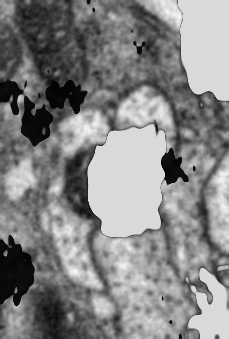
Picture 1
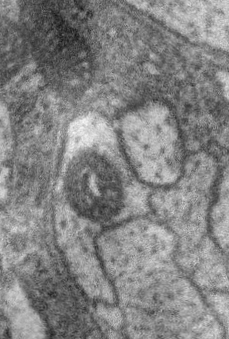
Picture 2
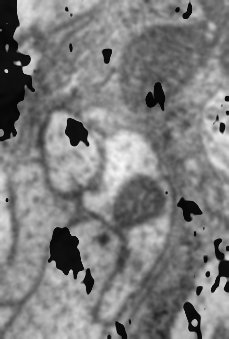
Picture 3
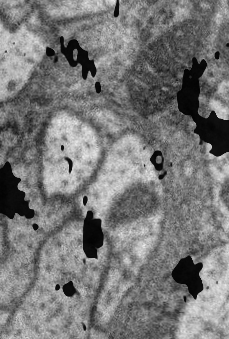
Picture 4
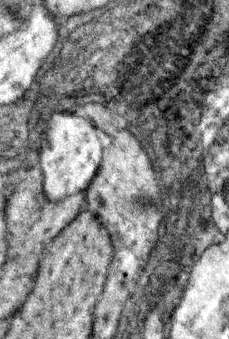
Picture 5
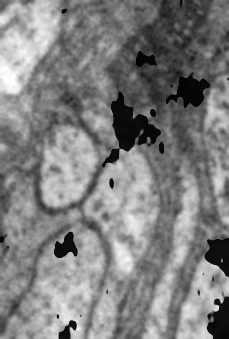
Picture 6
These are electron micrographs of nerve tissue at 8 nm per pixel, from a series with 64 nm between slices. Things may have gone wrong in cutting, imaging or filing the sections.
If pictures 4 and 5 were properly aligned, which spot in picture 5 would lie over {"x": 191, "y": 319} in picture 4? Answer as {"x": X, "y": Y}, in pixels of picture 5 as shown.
{"x": 182, "y": 326}

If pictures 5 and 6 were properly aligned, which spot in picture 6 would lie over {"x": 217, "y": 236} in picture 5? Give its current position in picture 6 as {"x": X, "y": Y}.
{"x": 222, "y": 231}

